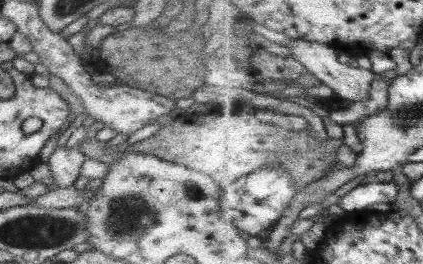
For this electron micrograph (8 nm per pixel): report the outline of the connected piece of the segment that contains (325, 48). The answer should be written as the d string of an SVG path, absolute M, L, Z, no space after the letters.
M290 39L289 48L292 55L296 57L302 64L306 64L309 71L316 75L323 83L334 90L341 98L351 100L352 103L366 100L369 97L370 89L376 73L372 69L354 67L340 62L340 50L334 49L332 46L324 45L318 42L309 42L304 39Z

